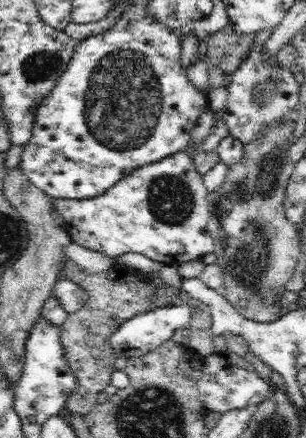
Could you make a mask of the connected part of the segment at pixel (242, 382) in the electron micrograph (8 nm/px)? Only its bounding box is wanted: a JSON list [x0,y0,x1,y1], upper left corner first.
[197,352,272,414]

